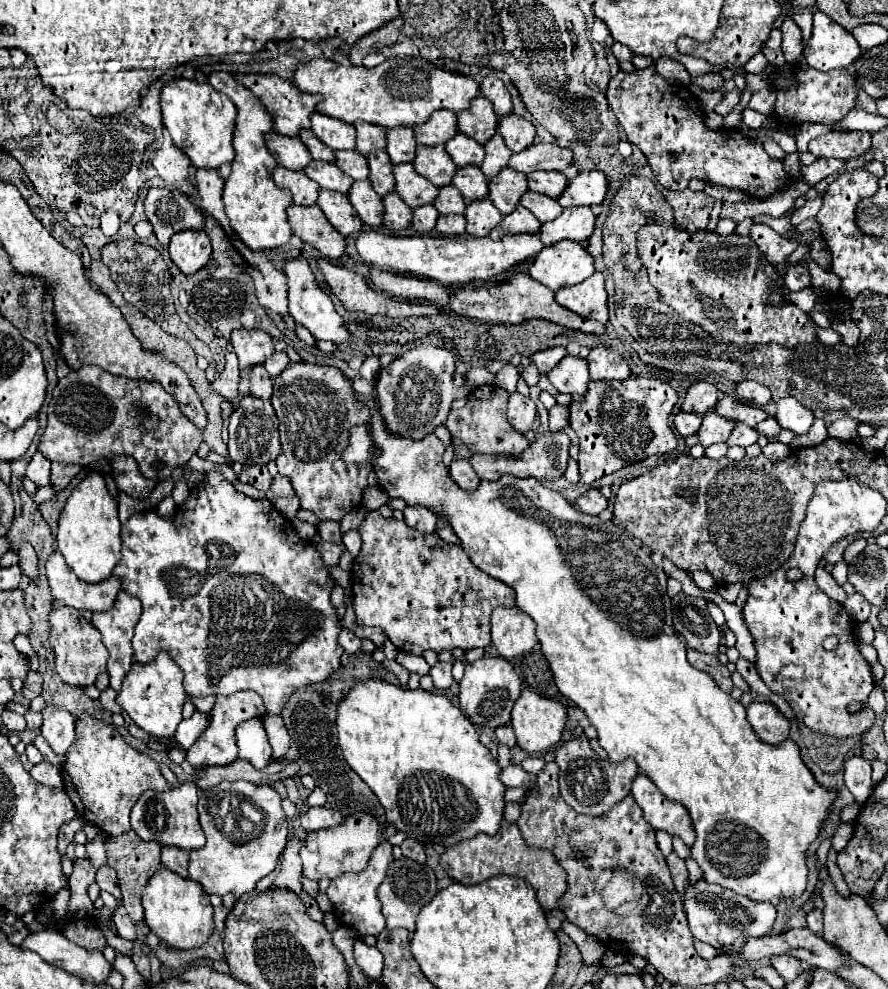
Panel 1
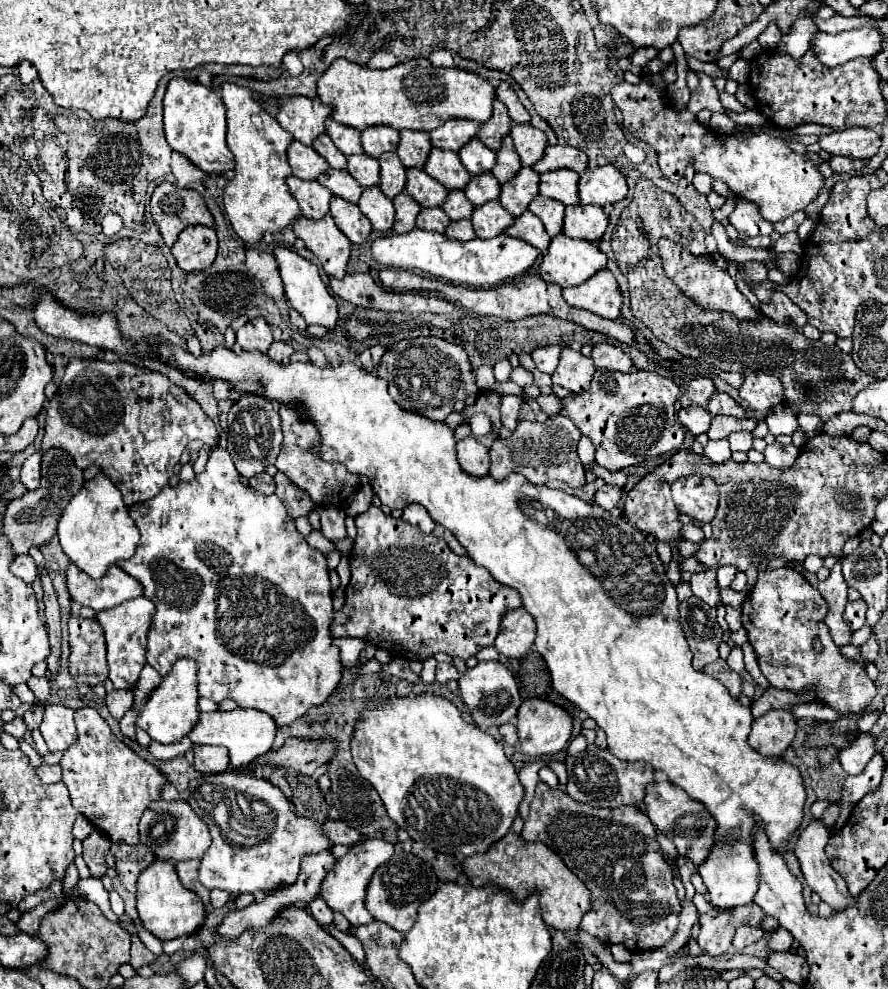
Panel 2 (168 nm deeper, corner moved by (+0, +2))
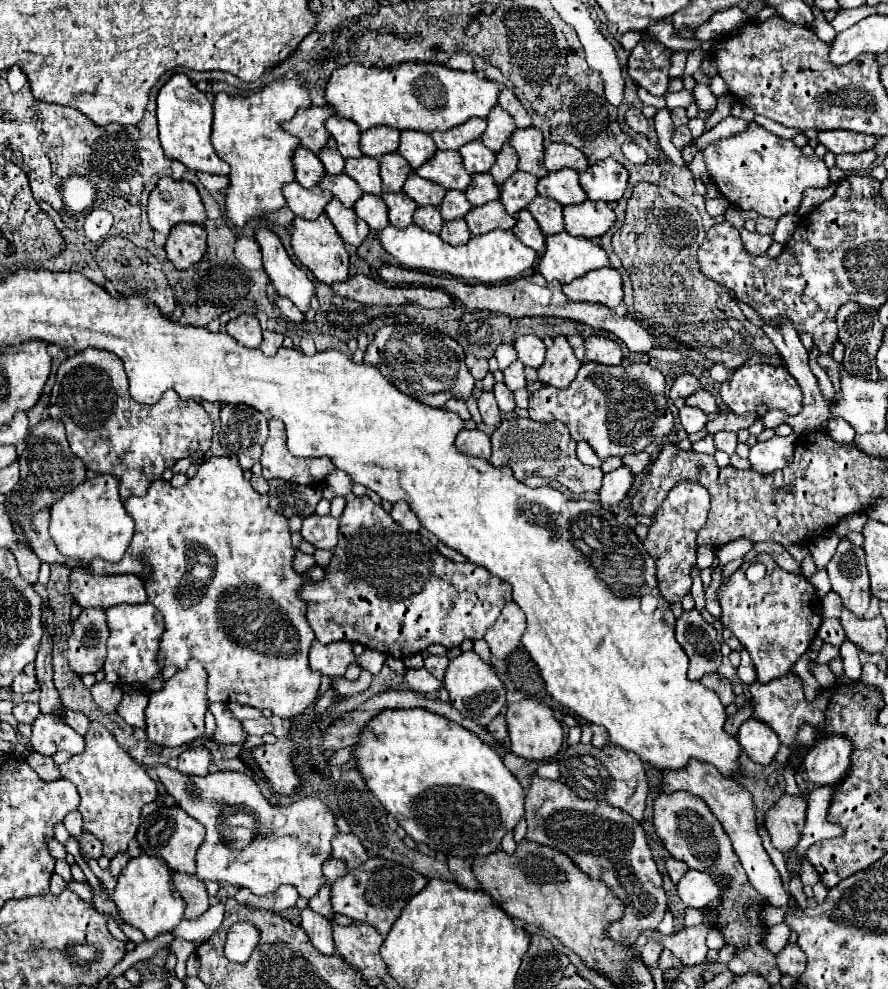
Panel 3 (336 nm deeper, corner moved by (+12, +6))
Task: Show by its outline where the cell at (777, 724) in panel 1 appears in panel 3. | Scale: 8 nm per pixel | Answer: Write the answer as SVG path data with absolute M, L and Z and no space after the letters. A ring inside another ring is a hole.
M754 717L742 723L738 731L738 743L748 753L748 757L760 765L770 765L780 747L776 733Z

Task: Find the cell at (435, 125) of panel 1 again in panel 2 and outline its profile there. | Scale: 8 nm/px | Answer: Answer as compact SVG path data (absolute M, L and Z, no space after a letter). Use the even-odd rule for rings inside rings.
M450 119L448 123L440 125L436 131L430 131L430 143L432 147L458 151L464 143L468 143L472 137L476 137L476 131L480 129L480 123L472 123L470 119Z

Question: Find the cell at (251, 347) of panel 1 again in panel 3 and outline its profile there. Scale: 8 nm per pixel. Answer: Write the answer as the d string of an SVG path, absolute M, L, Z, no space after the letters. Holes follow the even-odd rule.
M238 315L236 319L228 321L226 331L244 347L260 347L262 343L262 329L254 315Z

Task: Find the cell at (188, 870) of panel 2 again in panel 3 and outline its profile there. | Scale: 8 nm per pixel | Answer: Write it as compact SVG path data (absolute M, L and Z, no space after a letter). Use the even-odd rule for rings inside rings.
M174 873L172 881L174 881L174 887L180 893L180 897L186 901L184 919L196 919L210 907L206 887L204 887L204 883L200 879L196 879L196 875Z

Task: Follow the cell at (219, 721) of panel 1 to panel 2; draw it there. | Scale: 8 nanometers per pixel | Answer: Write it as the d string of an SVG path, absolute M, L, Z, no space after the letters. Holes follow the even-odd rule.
M192 745L194 751L194 769L202 773L220 773L228 769L230 759L224 747L208 747L208 745Z

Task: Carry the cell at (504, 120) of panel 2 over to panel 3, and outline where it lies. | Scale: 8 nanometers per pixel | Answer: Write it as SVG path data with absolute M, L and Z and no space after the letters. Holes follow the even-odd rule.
M496 105L490 111L490 115L488 115L486 121L488 121L488 129L482 135L482 143L486 147L490 147L494 153L498 153L502 149L502 145L510 141L512 133L516 131L516 123L508 115L508 111L504 111L500 105Z

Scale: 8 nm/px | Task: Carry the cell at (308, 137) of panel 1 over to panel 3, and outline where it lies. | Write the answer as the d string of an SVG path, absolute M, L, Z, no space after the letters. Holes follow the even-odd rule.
M328 139L326 147L318 153L318 157L320 157L320 161L326 167L326 173L330 173L330 175L344 173L344 157L338 153L334 139Z

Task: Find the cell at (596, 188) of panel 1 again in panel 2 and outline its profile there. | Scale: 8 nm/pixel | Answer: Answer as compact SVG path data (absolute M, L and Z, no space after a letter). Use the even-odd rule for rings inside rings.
M614 165L586 169L584 173L580 173L578 197L582 205L612 205L616 201L622 201L626 193L626 179Z

